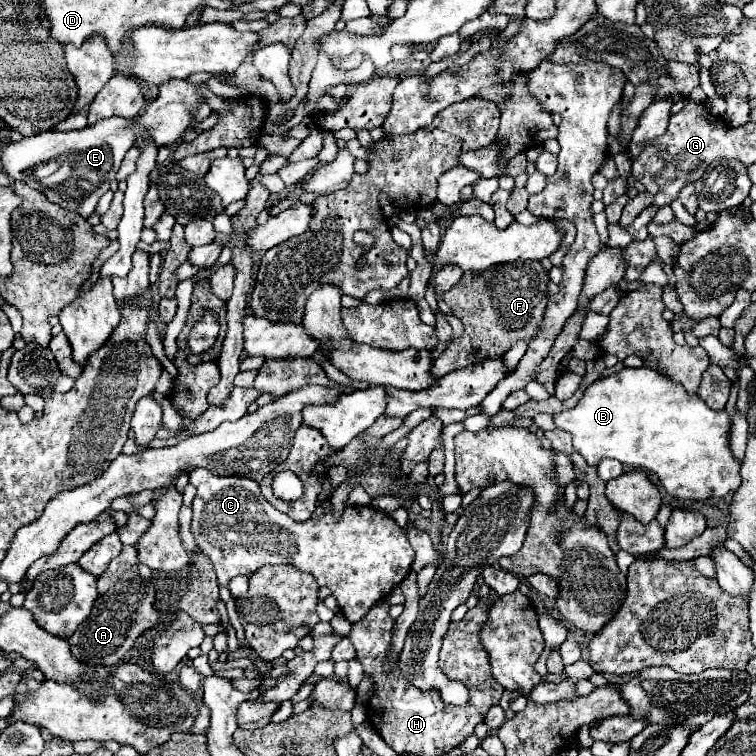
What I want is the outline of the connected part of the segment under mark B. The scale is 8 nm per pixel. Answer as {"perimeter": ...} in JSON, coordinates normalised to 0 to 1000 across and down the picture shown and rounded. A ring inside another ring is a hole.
{"perimeter":[[[858,485],[821,488],[819,493],[787,504],[774,515],[766,533],[734,549],[734,562],[758,575],[761,597],[766,597],[779,615],[790,618],[798,604],[816,607],[840,620],[866,626],[888,657],[898,660],[940,660],[956,657],[978,644],[978,610],[964,594],[967,554],[959,544],[938,541],[925,522],[911,522],[903,509],[880,501],[872,491]]]}

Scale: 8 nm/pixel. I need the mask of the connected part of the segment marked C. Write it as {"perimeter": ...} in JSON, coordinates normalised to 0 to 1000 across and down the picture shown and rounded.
{"perimeter":[[[255,620],[253,639],[261,644],[261,655],[255,660],[255,692],[253,702],[261,716],[261,726],[266,726],[279,745],[284,747],[284,758],[290,774],[300,776],[303,769],[313,761],[332,761],[348,747],[390,747],[396,755],[406,755],[417,761],[422,776],[440,779],[440,787],[448,798],[451,811],[462,824],[472,824],[485,813],[485,808],[515,790],[515,784],[541,761],[544,745],[549,737],[546,724],[538,713],[538,700],[528,697],[512,679],[493,671],[456,671],[456,679],[448,689],[440,687],[438,665],[427,663],[425,668],[433,673],[425,689],[406,687],[401,692],[390,692],[377,679],[366,676],[348,655],[337,636],[321,631],[287,631],[274,620]]]}

